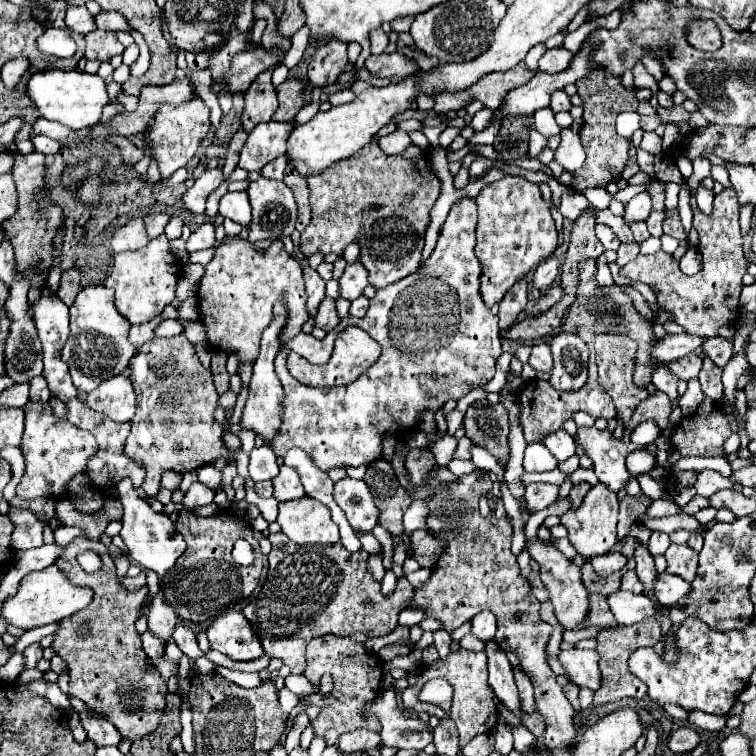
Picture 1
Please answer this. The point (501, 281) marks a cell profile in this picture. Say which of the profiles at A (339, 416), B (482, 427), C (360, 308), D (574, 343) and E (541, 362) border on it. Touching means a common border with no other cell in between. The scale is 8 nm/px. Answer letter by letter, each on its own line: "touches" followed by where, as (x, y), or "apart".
A: touches (477, 257)
B: apart
C: apart
D: apart
E: apart

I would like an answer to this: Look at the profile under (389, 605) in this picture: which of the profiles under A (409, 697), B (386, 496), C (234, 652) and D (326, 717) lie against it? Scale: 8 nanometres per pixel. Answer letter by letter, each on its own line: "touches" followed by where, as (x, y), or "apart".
A: apart
B: apart
C: touches (254, 631)
D: touches (323, 635)

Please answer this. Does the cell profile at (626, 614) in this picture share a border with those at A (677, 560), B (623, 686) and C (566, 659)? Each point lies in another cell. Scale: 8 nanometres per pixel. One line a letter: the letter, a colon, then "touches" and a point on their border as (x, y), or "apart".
A: apart
B: touches (636, 623)
C: apart

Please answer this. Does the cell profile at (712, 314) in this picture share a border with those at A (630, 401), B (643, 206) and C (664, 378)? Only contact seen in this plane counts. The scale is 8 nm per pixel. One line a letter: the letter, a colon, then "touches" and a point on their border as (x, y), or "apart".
A: apart
B: apart
C: apart

